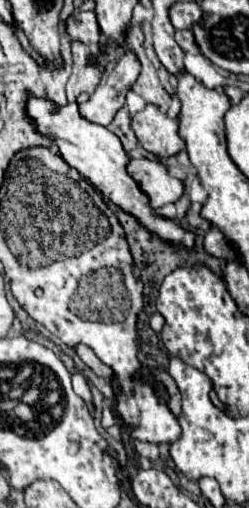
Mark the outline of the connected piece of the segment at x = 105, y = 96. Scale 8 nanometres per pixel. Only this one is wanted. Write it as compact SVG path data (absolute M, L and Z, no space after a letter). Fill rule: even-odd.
M127 51L117 67L107 73L105 83L101 83L91 99L87 103L79 105L79 113L85 119L91 119L91 123L109 125L115 117L115 113L125 105L125 95L131 89L131 85L137 81L141 71L141 63L133 51Z

